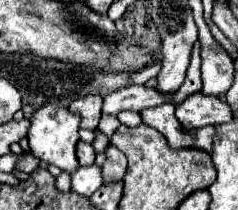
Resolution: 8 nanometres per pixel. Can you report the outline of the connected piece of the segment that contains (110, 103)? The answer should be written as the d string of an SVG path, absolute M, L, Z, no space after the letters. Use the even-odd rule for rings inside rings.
M131 85L125 89L119 89L115 93L109 93L103 97L103 113L117 115L123 109L129 111L141 111L145 107L153 105L163 105L163 103L173 103L177 91L173 93L157 93L155 87L145 87L145 85Z

